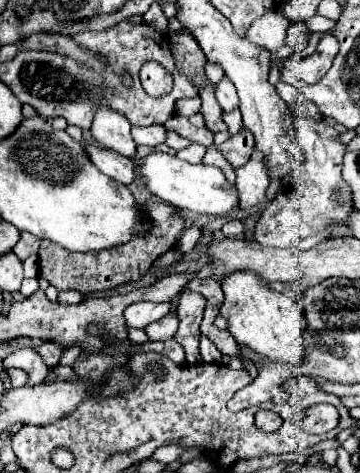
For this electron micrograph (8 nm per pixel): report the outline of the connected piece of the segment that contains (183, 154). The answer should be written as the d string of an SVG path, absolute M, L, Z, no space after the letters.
M193 143L193 145L189 145L187 149L179 151L179 153L177 153L177 159L181 159L181 161L187 161L187 163L199 163L199 161L203 159L205 151L207 151L207 149L205 149L203 145L197 145L197 143Z

